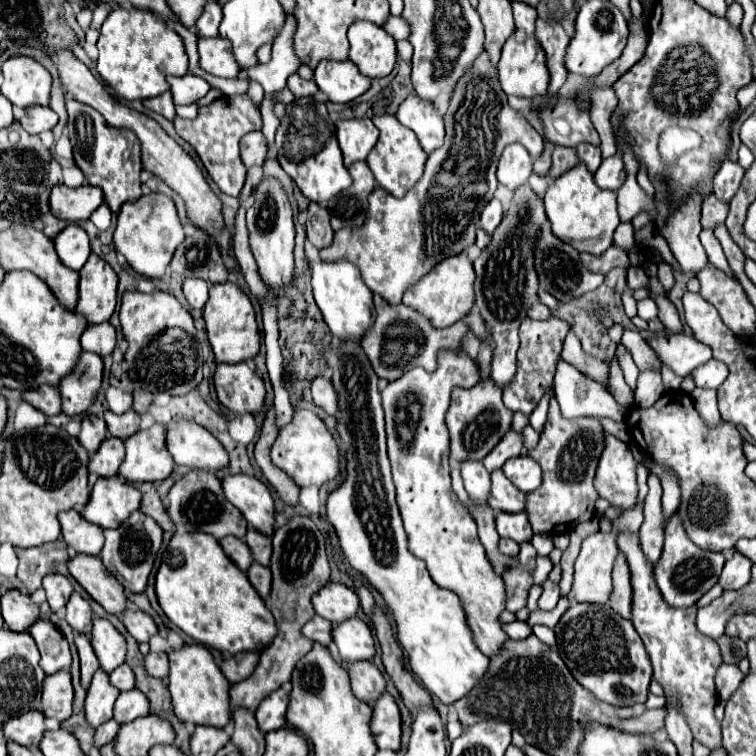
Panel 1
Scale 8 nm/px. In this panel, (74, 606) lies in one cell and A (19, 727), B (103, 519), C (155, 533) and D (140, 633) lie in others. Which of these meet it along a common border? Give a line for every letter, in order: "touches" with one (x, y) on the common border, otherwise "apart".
A: apart
B: apart
C: apart
D: apart

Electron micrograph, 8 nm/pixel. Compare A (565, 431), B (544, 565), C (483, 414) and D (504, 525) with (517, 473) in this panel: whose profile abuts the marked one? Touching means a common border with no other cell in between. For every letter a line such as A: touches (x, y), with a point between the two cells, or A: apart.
A: touches (540, 470)
B: apart
C: apart
D: apart

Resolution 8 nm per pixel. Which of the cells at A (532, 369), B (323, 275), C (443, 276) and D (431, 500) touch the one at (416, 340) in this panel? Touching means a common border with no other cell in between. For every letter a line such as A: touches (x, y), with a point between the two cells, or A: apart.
A: apart
B: touches (373, 317)
C: touches (428, 318)
D: touches (424, 368)

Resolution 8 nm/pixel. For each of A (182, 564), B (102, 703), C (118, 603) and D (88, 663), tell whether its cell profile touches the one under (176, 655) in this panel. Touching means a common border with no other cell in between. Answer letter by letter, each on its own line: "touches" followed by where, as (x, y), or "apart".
A: touches (203, 645)
B: apart
C: apart
D: apart

